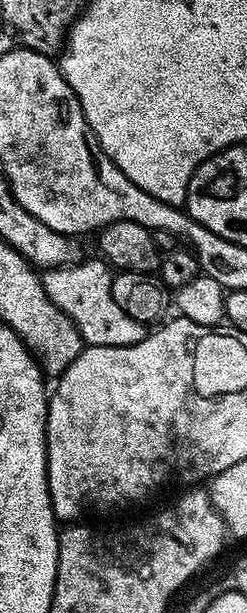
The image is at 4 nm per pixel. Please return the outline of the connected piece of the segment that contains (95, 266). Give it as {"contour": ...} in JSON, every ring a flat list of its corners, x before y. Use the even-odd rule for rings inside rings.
{"contour":[[101,259,87,263,70,263,57,269,48,269,42,274,42,285,53,305,71,318,86,346,135,346,148,337,148,326,131,319,120,311,111,295,113,273,110,266]]}

